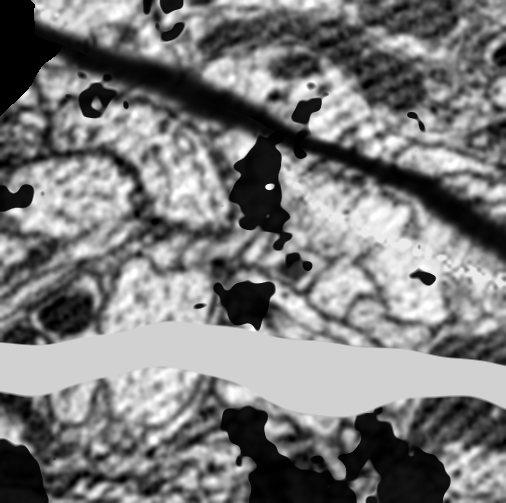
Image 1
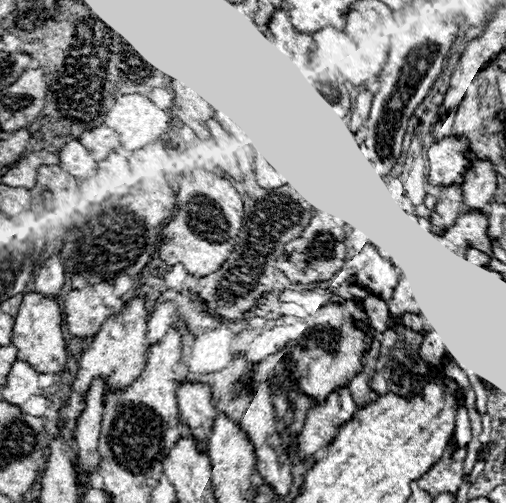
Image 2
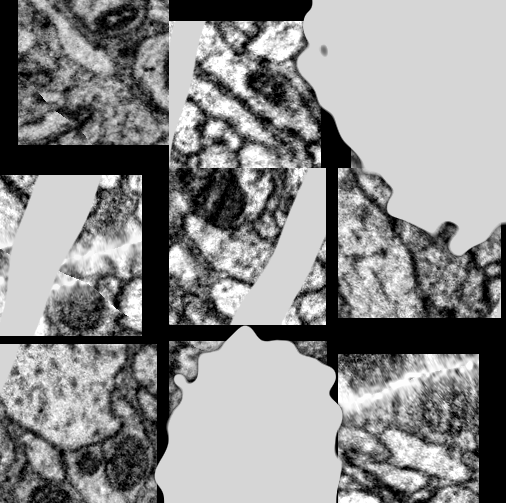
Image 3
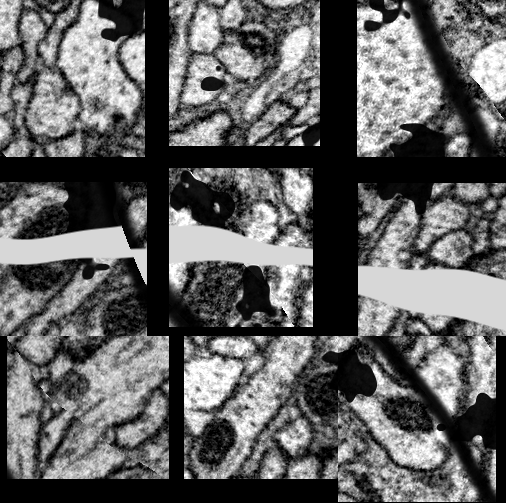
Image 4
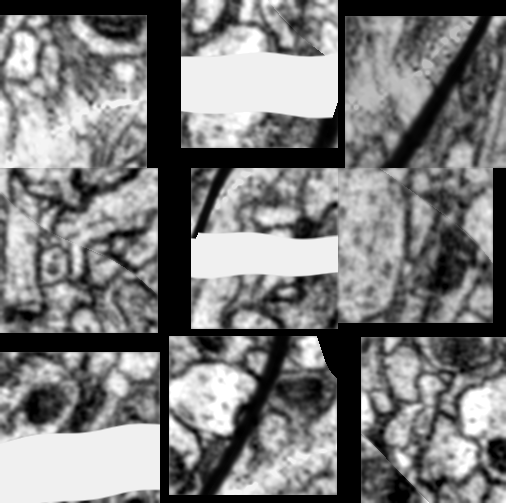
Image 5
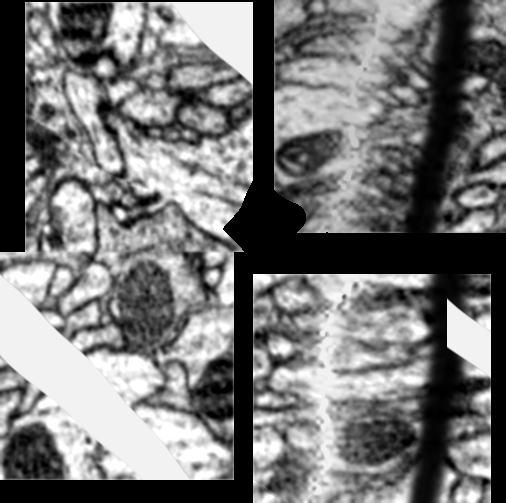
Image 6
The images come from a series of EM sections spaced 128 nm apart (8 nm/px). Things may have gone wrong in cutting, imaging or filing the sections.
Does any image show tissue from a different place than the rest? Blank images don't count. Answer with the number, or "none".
1

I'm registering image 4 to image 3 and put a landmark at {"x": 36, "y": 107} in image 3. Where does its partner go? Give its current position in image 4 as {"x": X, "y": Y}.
{"x": 348, "y": 458}

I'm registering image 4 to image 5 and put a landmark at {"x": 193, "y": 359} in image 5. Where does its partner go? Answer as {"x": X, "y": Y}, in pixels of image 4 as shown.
{"x": 195, "y": 352}

